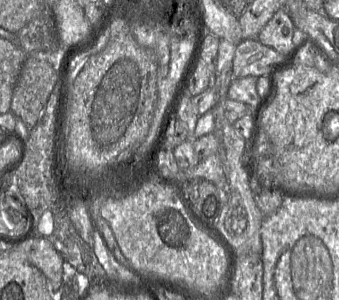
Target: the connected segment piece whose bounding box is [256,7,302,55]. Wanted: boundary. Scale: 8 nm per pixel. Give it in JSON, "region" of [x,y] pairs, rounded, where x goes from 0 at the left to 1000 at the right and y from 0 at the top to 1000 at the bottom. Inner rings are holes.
{"region":[[[826,27],[758,117],[755,130],[776,150],[805,160],[832,183],[861,173],[891,107],[873,97],[855,50]]]}

